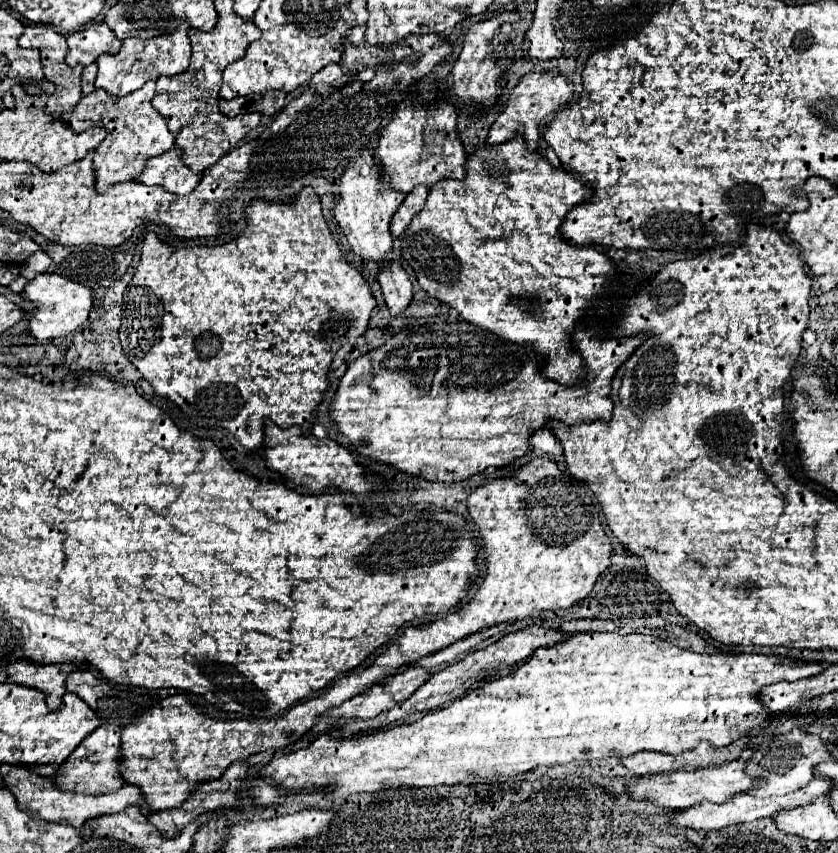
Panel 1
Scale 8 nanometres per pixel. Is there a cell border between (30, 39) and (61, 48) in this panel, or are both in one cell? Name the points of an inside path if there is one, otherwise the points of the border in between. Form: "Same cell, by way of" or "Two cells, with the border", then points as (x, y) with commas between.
Same cell, by way of (38, 41)

